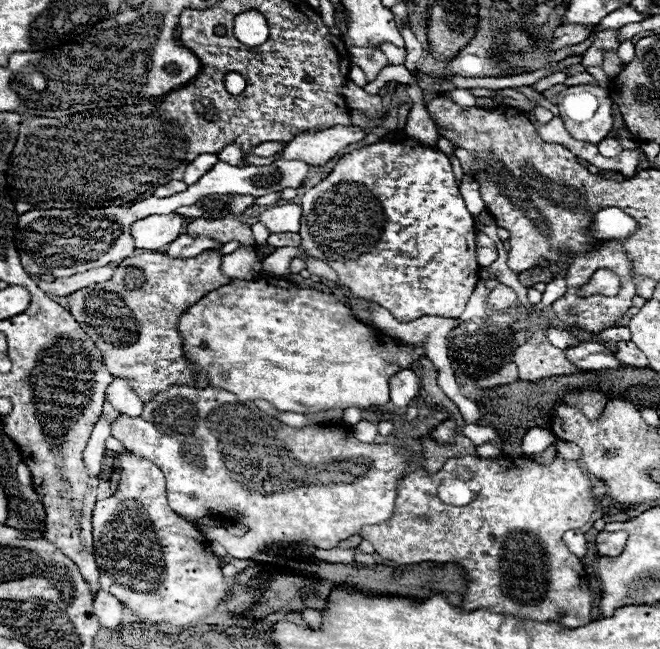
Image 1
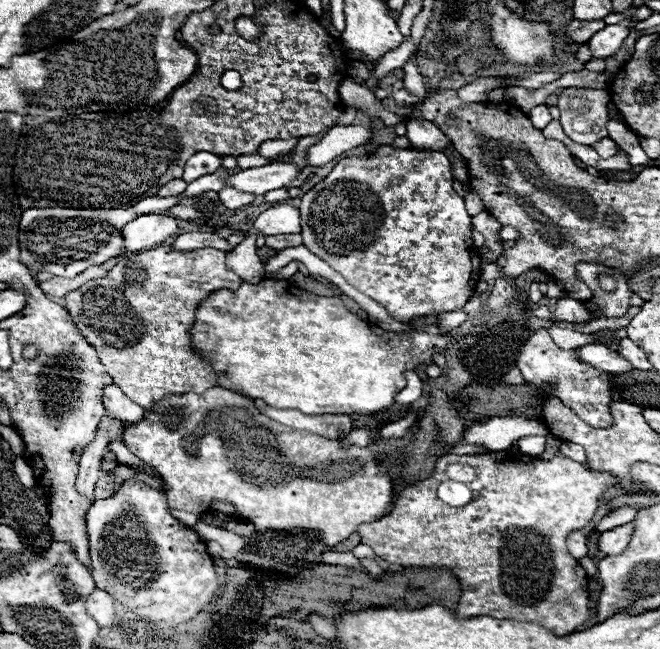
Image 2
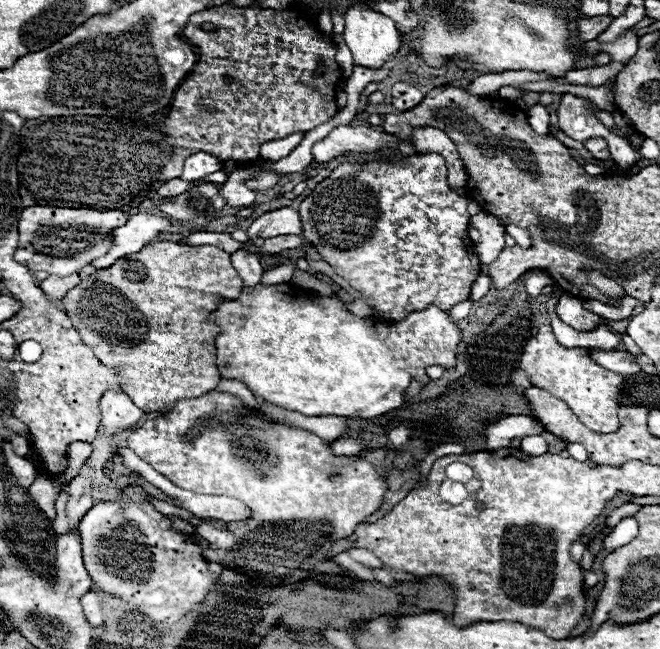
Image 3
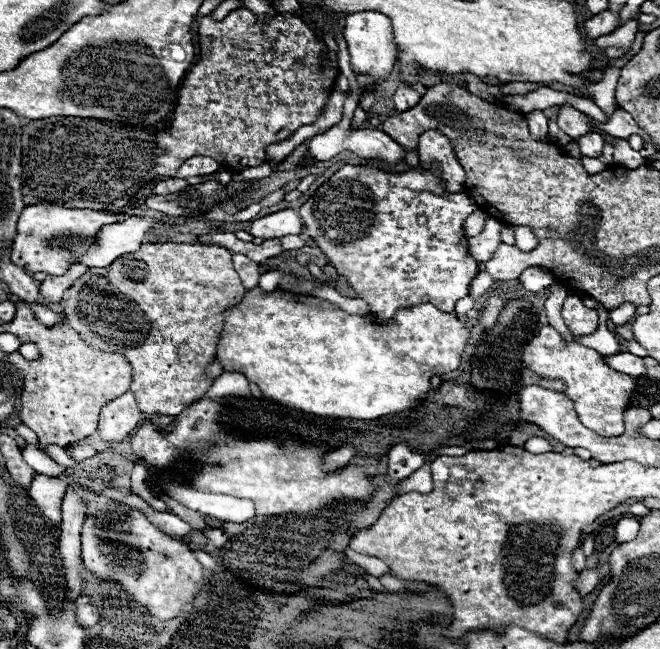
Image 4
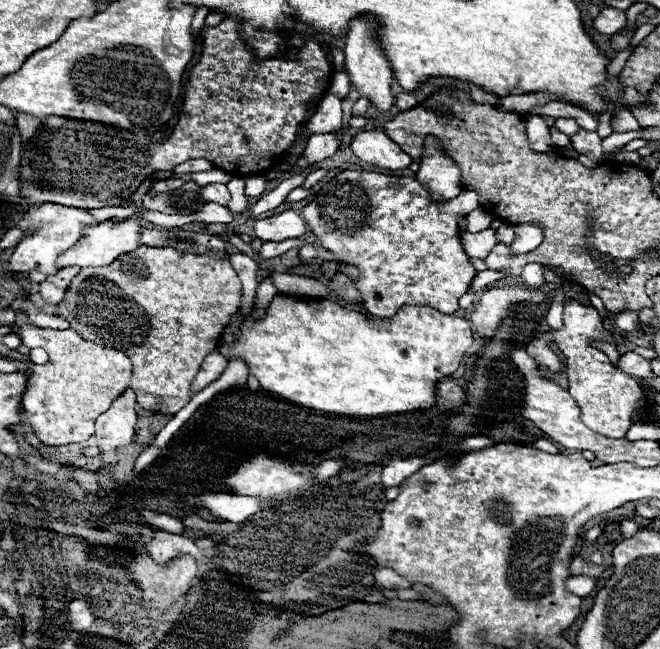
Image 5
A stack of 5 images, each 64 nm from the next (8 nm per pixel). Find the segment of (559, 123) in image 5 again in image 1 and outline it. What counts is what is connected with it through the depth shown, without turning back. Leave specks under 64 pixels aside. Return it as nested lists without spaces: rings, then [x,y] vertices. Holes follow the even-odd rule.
[[[570,86],[566,90],[562,90],[558,94],[558,106],[562,106],[562,98],[570,92],[590,92],[598,98],[598,110],[594,112],[594,116],[586,122],[574,122],[570,120],[566,114],[562,114],[564,126],[570,132],[572,138],[588,142],[588,144],[598,144],[600,140],[606,138],[608,130],[612,130],[612,114],[610,114],[610,106],[612,106],[612,98],[610,92],[606,88],[600,86]]]

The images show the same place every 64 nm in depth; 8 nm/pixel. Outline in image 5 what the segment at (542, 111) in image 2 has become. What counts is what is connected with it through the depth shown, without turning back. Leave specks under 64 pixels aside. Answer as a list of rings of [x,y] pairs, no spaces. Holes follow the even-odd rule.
[[[530,116],[526,120],[526,136],[528,136],[534,152],[552,152],[554,150],[548,130],[550,128],[542,116]]]

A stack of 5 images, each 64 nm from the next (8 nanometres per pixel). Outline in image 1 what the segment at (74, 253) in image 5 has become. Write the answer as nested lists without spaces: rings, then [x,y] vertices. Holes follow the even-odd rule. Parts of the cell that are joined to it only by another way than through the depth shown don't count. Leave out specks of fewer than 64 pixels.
[[[178,214],[146,216],[130,226],[134,246],[142,250],[160,250],[164,244],[174,242],[182,232],[184,218]]]

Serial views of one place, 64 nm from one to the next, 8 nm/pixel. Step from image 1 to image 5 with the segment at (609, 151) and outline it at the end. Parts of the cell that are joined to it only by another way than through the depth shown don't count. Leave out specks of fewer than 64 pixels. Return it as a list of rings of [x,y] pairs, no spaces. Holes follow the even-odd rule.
[[[580,128],[574,136],[570,136],[570,142],[572,142],[572,146],[574,146],[574,150],[576,150],[578,154],[588,156],[590,160],[600,162],[600,160],[604,158],[602,138],[600,138],[596,132],[588,132],[588,130]]]

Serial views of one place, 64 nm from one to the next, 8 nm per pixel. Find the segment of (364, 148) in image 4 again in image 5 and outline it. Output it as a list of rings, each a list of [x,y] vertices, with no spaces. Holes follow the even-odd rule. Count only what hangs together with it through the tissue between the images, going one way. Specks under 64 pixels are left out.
[[[374,130],[360,132],[352,138],[350,148],[360,160],[380,168],[402,170],[412,164],[412,158],[398,144],[394,144],[384,132]],[[312,134],[308,138],[308,144],[302,152],[302,156],[296,160],[296,164],[290,168],[290,170],[300,170],[300,168],[306,168],[310,164],[316,164],[316,162],[322,162],[330,156],[334,156],[338,152],[338,134]]]

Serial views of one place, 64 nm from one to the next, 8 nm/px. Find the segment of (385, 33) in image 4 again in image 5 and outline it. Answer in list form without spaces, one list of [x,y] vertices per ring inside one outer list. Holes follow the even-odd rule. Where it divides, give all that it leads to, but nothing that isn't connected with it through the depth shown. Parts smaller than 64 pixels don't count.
[[[364,16],[364,18],[352,20],[350,32],[346,34],[344,56],[346,56],[346,72],[350,76],[350,84],[358,90],[360,98],[368,98],[376,110],[386,112],[394,104],[394,96],[392,96],[392,90],[390,90],[392,68],[388,66],[388,60],[384,58],[382,48],[378,48],[376,30],[378,30],[378,22],[374,18]]]

